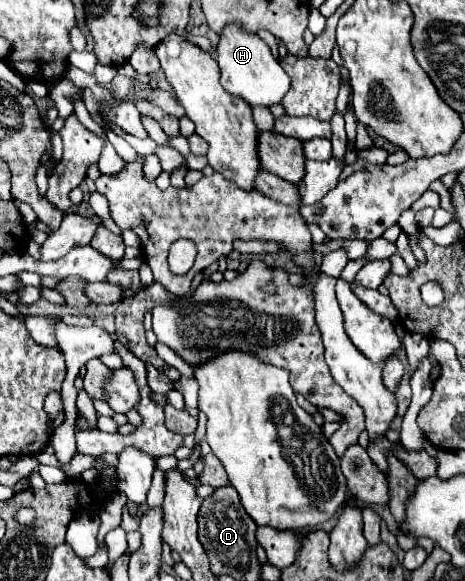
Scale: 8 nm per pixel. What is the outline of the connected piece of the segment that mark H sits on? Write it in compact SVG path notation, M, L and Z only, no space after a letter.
M232 21L220 31L220 41L216 47L216 61L222 71L222 85L226 91L242 97L248 105L264 105L270 107L272 103L280 103L286 91L290 89L290 77L280 67L278 59L272 57L268 45L254 33L244 31L242 23Z

